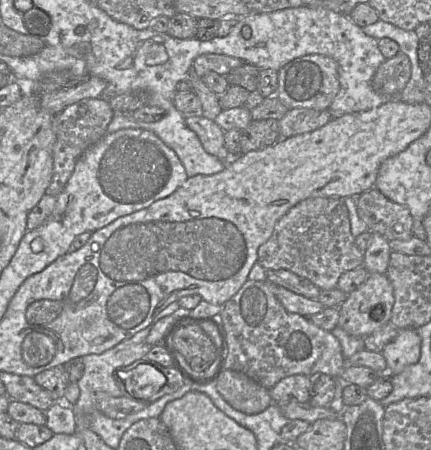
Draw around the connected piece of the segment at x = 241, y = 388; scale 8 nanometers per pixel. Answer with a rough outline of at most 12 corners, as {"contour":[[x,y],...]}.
{"contour":[[224,369],[217,391],[249,415],[267,409],[270,389],[243,373]]}

